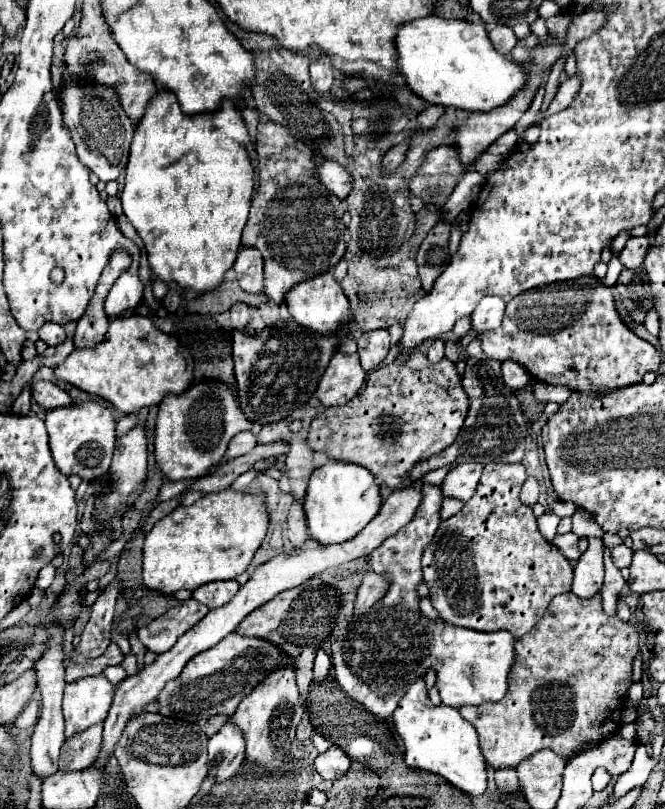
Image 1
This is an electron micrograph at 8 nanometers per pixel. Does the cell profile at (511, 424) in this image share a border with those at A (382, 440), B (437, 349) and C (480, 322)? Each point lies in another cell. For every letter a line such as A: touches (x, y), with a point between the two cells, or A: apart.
A: touches (455, 436)
B: apart
C: apart

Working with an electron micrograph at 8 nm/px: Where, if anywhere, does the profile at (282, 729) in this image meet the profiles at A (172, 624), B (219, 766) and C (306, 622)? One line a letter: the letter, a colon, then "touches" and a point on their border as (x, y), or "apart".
A: apart
B: touches (243, 735)
C: touches (295, 677)

